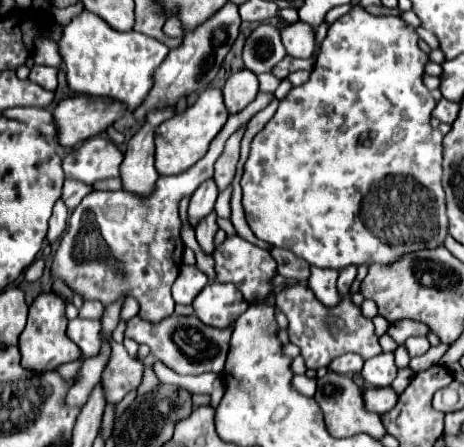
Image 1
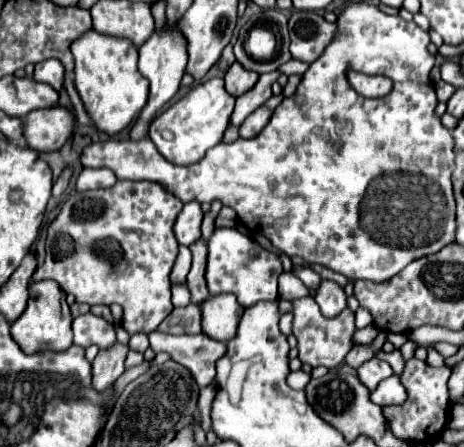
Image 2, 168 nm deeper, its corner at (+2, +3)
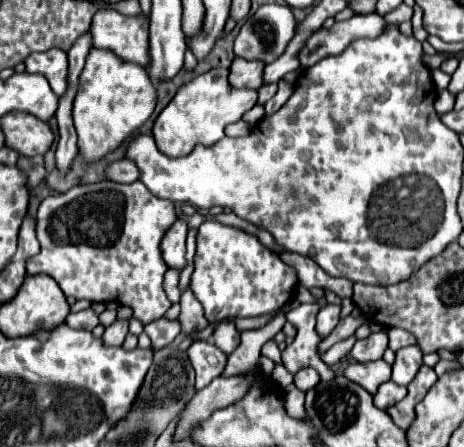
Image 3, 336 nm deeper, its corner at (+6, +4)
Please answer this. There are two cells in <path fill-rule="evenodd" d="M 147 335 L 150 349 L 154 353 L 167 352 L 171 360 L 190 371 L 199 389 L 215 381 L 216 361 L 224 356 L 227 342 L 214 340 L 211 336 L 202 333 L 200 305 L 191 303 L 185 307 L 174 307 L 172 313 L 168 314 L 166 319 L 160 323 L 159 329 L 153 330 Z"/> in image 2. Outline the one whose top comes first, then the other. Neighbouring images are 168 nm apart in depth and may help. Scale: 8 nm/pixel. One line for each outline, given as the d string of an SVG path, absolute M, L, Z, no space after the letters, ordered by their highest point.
M194 303L185 307L174 307L172 313L160 323L159 330L167 334L196 334L201 331L200 305Z
M159 329L148 335L154 353L167 352L171 360L190 371L199 389L216 379L216 361L222 358L227 342L214 340L200 331L192 334L167 334Z

